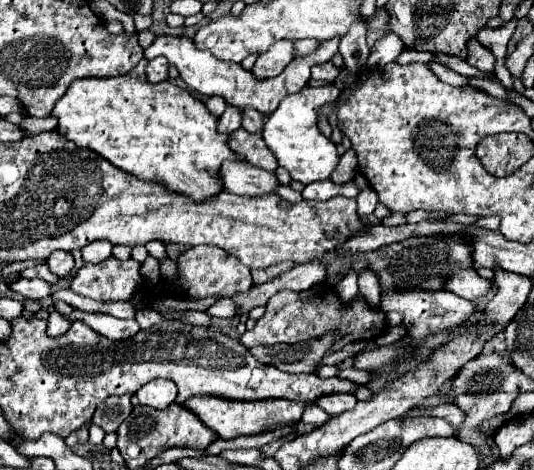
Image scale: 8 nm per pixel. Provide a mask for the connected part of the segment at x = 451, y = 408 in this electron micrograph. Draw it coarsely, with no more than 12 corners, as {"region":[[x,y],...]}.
{"region":[[441,404],[433,410],[411,410],[405,416],[439,416],[455,428],[465,420],[455,404]]}

